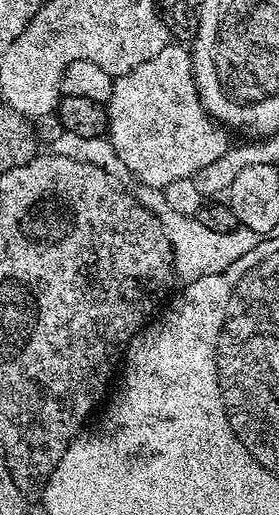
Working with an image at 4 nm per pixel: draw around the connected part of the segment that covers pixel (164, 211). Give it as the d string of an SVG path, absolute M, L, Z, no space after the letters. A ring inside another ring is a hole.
M141 185L133 187L130 193L142 207L153 210L161 220L161 226L173 248L175 277L178 280L181 279L180 282L183 285L194 283L196 280L203 279L204 276L218 275L220 271L227 270L241 256L247 255L248 252L258 247L263 240L263 235L251 229L237 226L228 232L216 232L204 225L197 217L186 217L173 212L166 204L166 193L163 189Z

